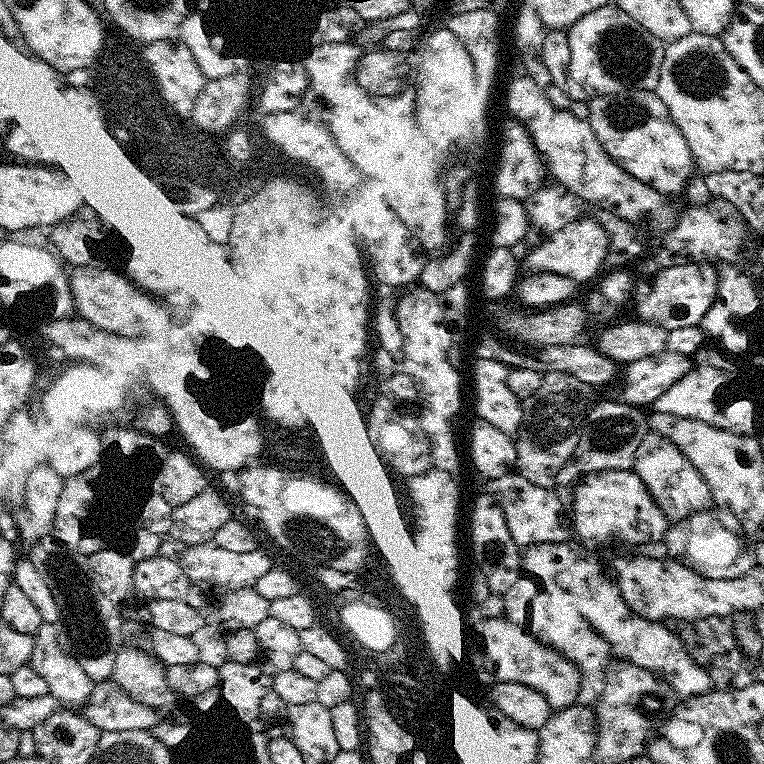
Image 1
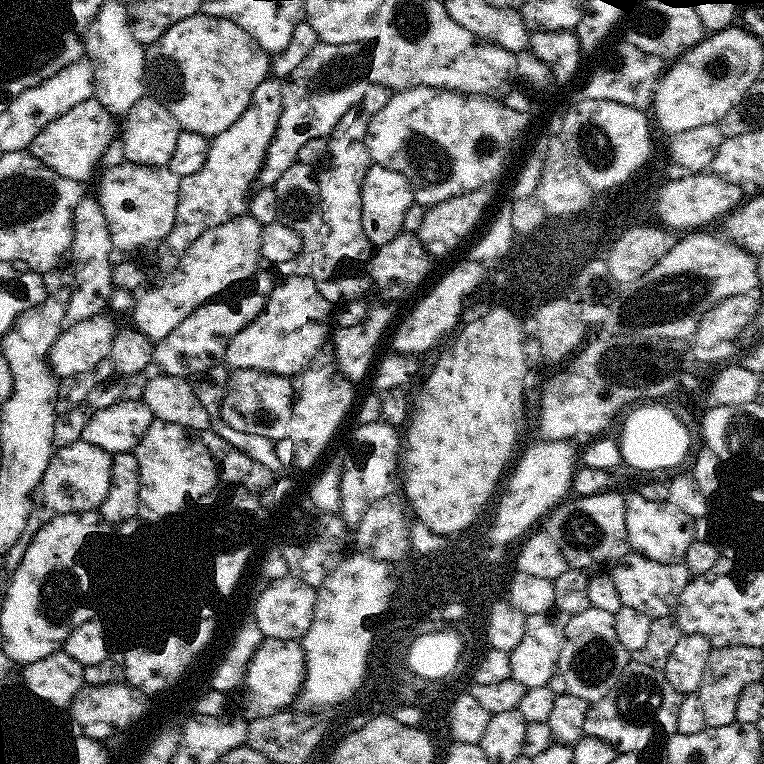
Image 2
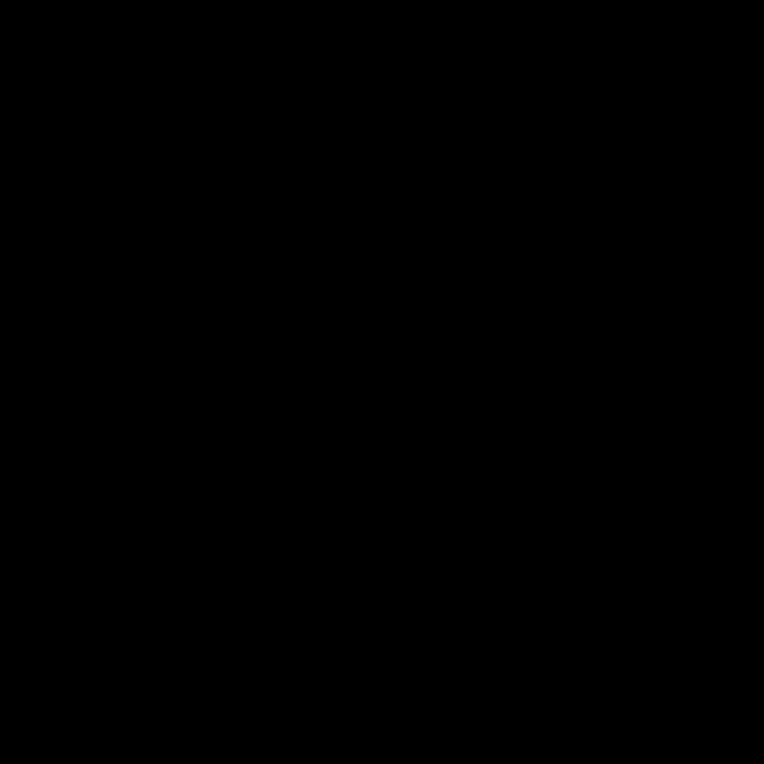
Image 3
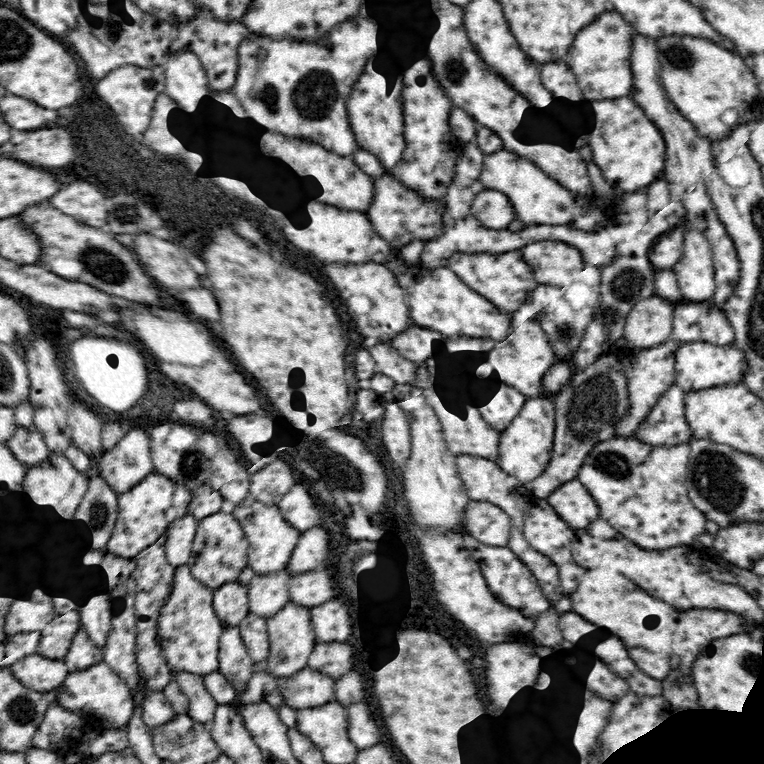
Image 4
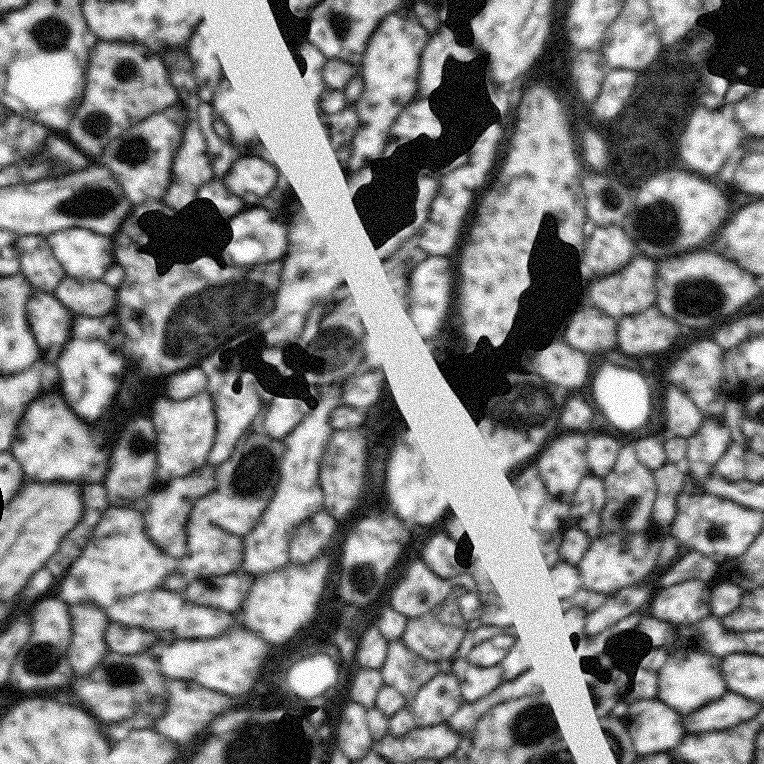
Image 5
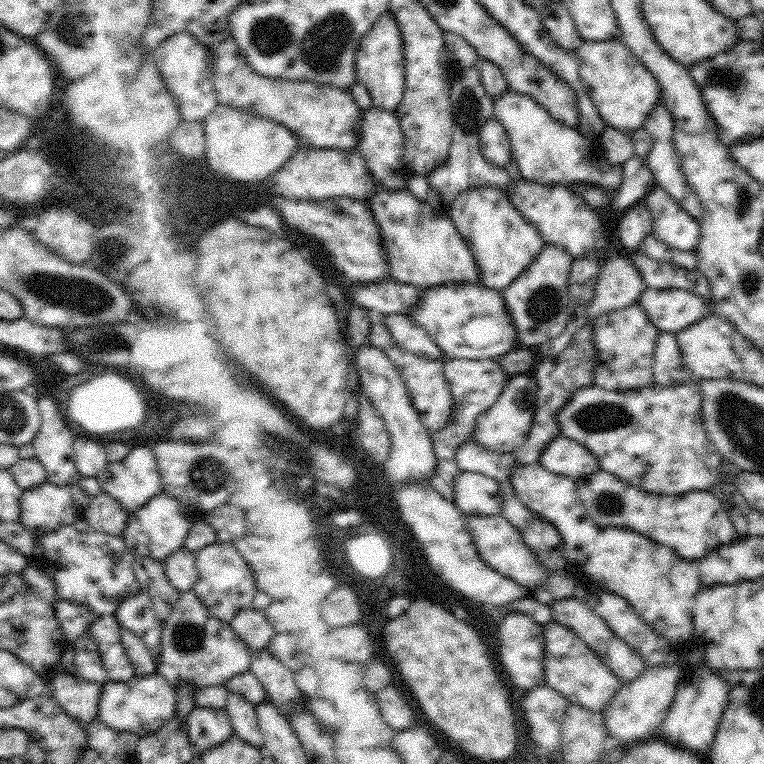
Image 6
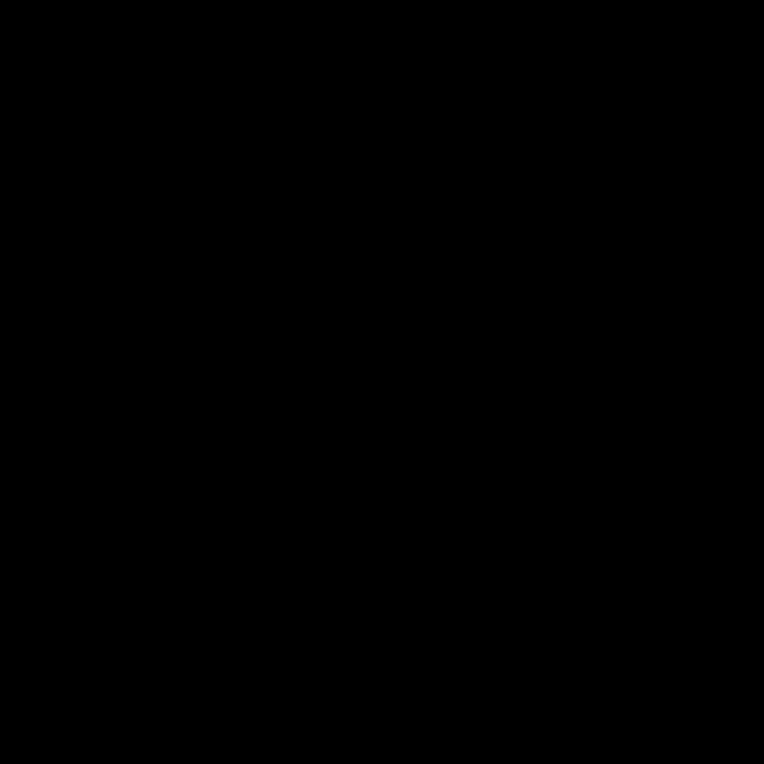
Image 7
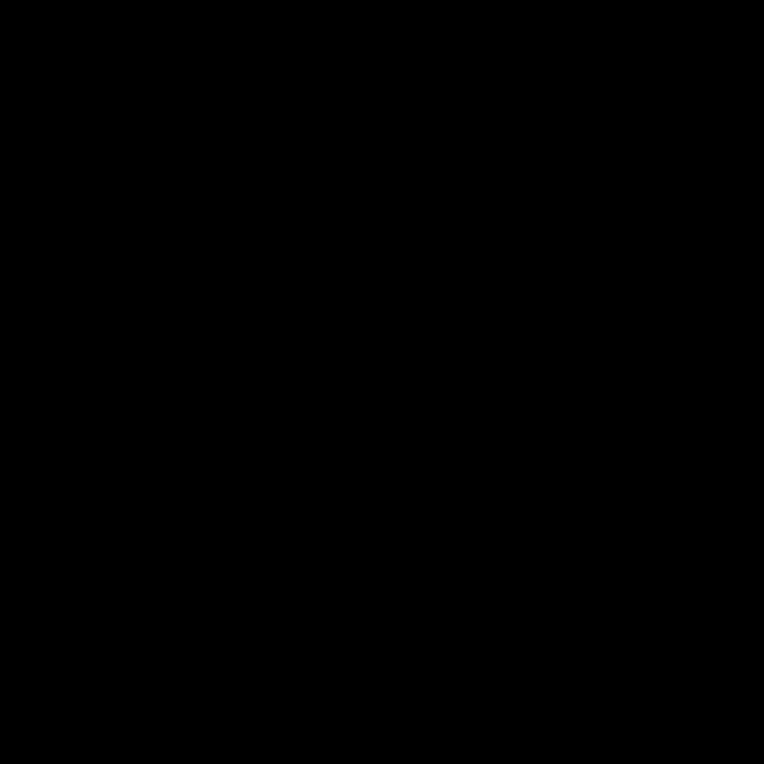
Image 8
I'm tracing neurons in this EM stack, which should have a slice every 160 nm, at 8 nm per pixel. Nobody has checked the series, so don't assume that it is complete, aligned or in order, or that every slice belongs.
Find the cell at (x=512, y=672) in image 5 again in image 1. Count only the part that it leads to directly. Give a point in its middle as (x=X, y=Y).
(x=176, y=649)

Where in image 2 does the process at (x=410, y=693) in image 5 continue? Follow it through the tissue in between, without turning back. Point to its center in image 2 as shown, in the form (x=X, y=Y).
(x=503, y=739)

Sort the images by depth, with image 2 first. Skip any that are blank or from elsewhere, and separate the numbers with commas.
2, 6, 4, 1, 5

